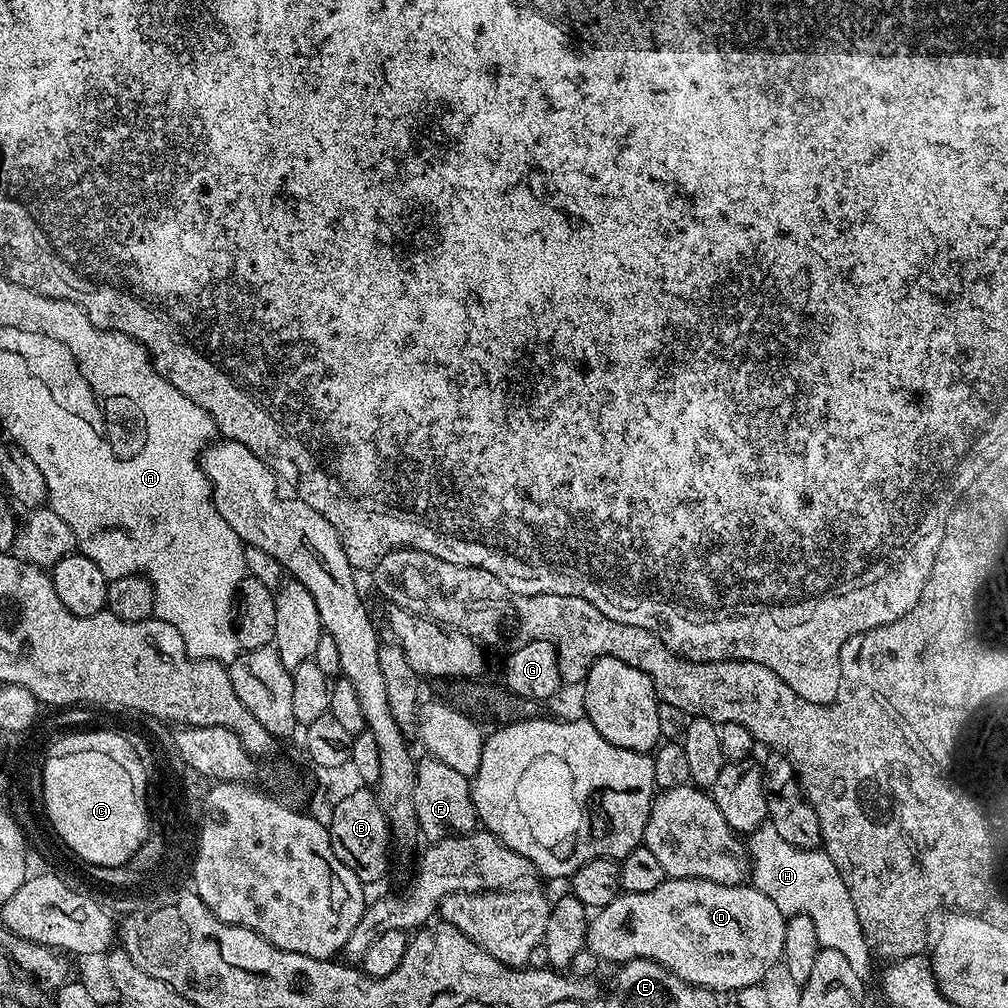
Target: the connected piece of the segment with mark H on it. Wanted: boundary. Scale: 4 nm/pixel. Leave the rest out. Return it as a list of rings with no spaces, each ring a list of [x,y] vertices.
[[[769,823],[750,833],[746,847],[750,857],[751,887],[766,894],[784,917],[808,916],[810,922],[814,922],[814,930],[818,930],[821,948],[838,950],[860,976],[867,977],[874,956],[862,934],[862,926],[858,926],[854,898],[850,898],[850,890],[838,866],[834,866],[827,852],[820,848],[790,846],[790,842],[785,842]]]

